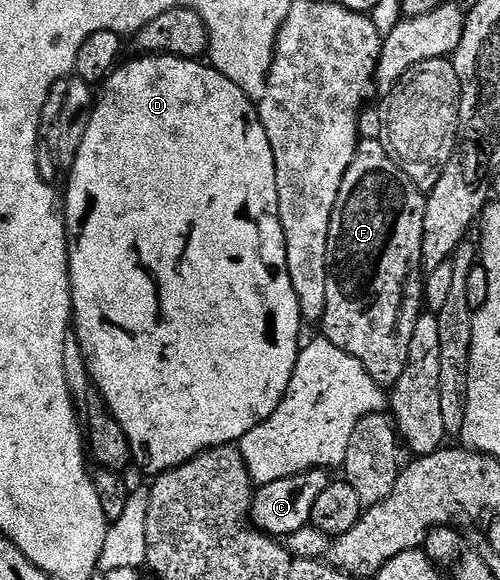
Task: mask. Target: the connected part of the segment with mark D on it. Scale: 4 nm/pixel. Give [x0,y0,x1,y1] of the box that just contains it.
[63,54,303,474]

